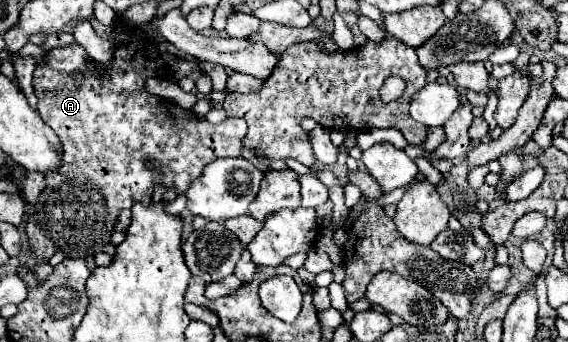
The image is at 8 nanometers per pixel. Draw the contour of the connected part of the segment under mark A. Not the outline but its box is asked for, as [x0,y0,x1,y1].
[27,37,247,259]

